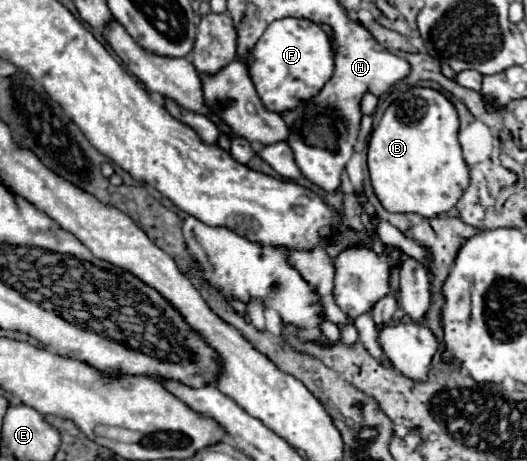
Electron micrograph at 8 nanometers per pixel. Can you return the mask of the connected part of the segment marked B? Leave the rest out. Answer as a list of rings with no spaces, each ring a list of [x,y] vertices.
[[[410,88],[396,98],[384,112],[380,124],[372,132],[368,146],[368,170],[374,192],[388,212],[414,212],[426,218],[446,214],[456,206],[464,188],[470,182],[470,170],[464,162],[462,148],[458,142],[458,112],[454,104],[438,90],[432,88]]]

